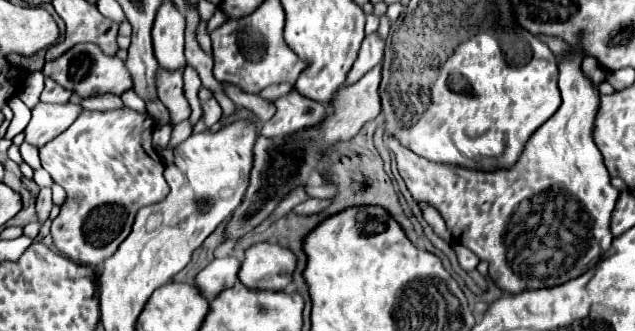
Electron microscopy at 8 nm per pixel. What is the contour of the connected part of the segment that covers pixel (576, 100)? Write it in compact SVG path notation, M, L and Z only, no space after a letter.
M567 43L567 53L561 57L559 61L559 91L561 91L561 97L563 97L563 103L561 107L531 135L531 139L527 141L525 145L525 151L521 153L519 161L509 167L509 169L499 169L499 171L493 171L493 173L481 173L481 171L469 171L469 169L457 169L453 165L439 165L439 163L431 163L415 153L411 153L409 149L405 149L403 145L399 145L399 141L391 139L387 141L389 149L395 153L395 159L397 159L397 167L399 167L399 175L403 177L403 181L407 183L407 189L411 191L413 199L417 201L427 201L431 203L439 213L441 217L445 219L447 223L447 229L451 231L453 235L453 241L461 243L463 247L471 249L481 261L487 261L489 263L489 277L493 281L495 287L507 291L507 293L521 293L521 291L527 291L527 289L541 289L541 287L555 287L555 285L561 285L565 281L571 281L579 275L583 275L595 261L601 259L601 247L599 247L599 237L601 235L607 235L607 225L609 225L609 217L611 217L611 211L615 207L615 201L619 197L619 191L609 183L609 173L603 165L603 157L593 141L593 129L595 129L595 119L597 119L597 113L599 113L599 101L601 101L601 93L599 89L595 87L593 79L589 79L581 67L583 59L585 59L585 51L579 43L575 43L573 47Z

